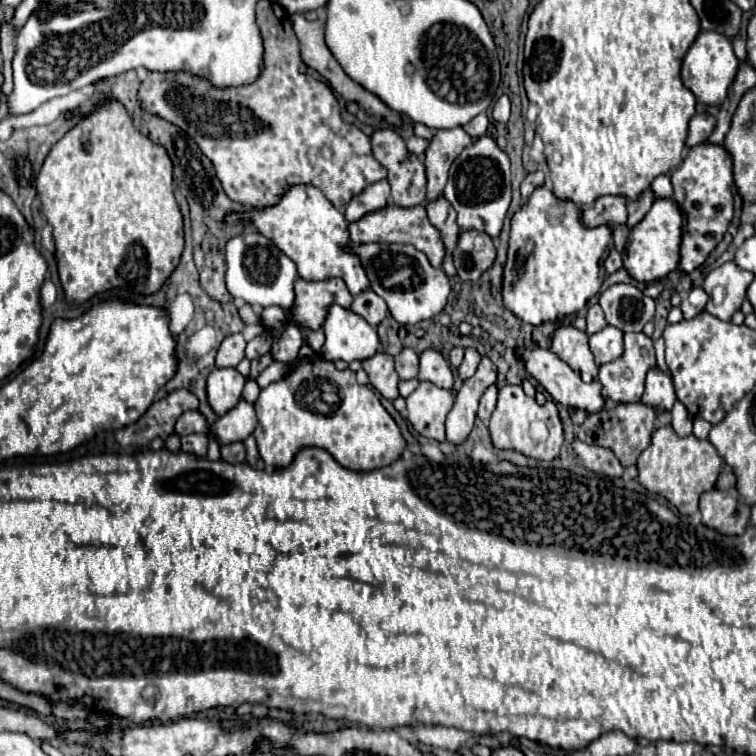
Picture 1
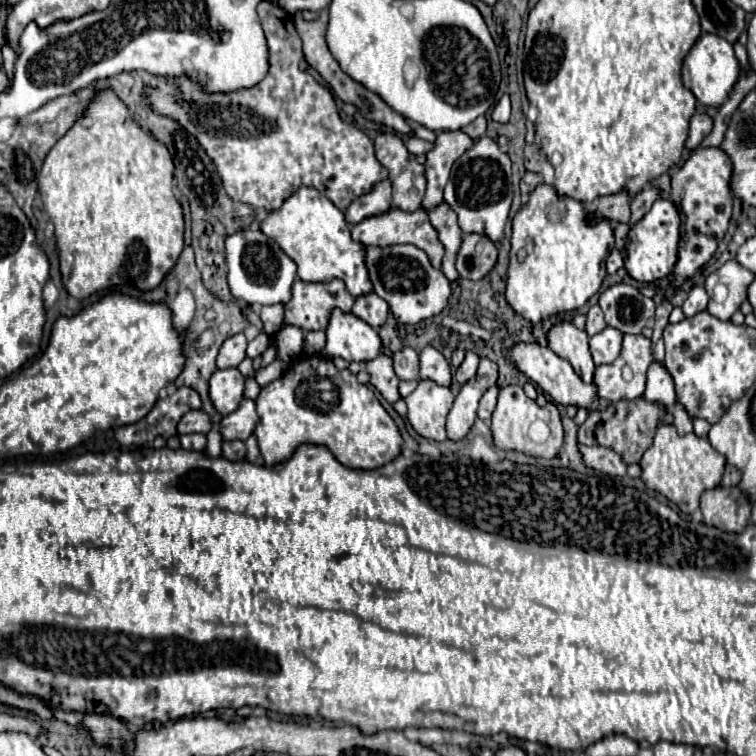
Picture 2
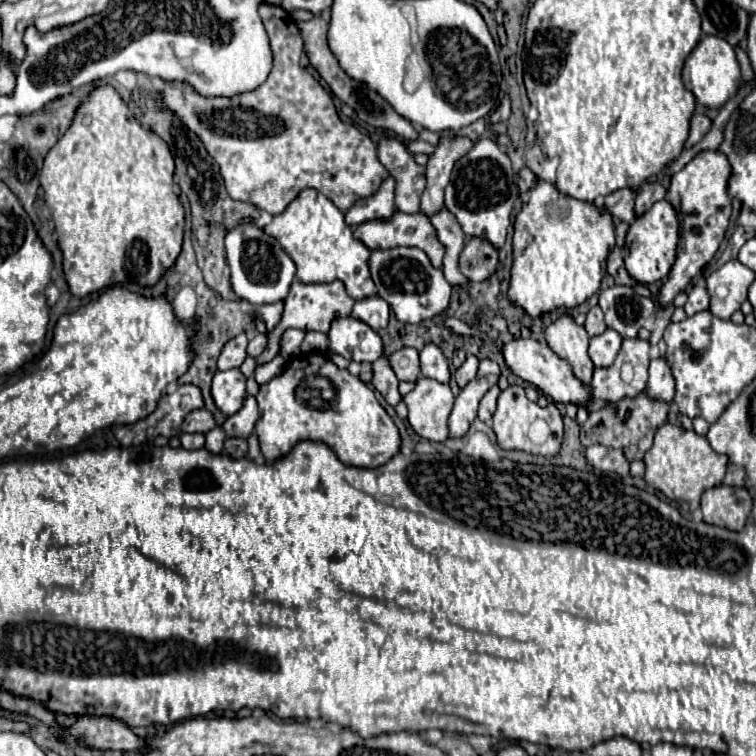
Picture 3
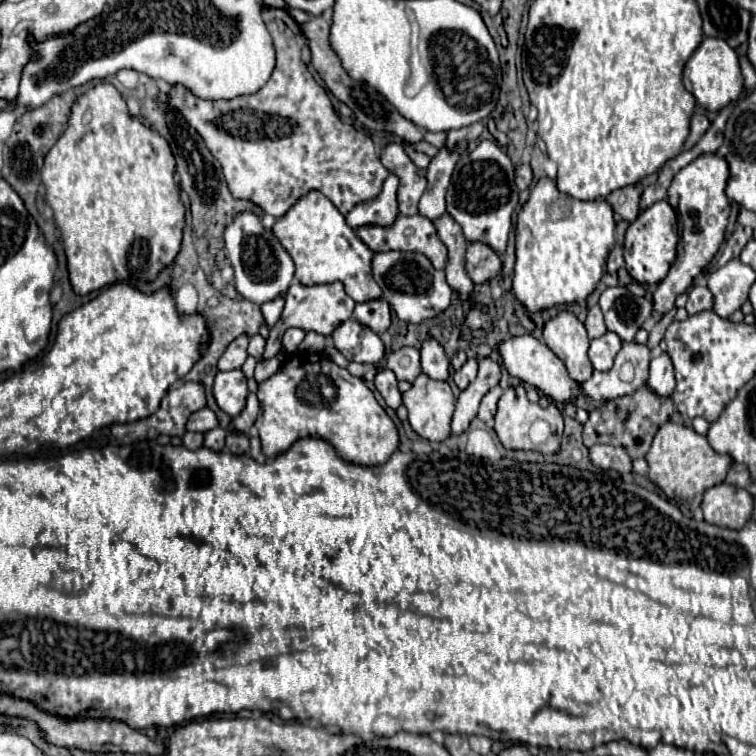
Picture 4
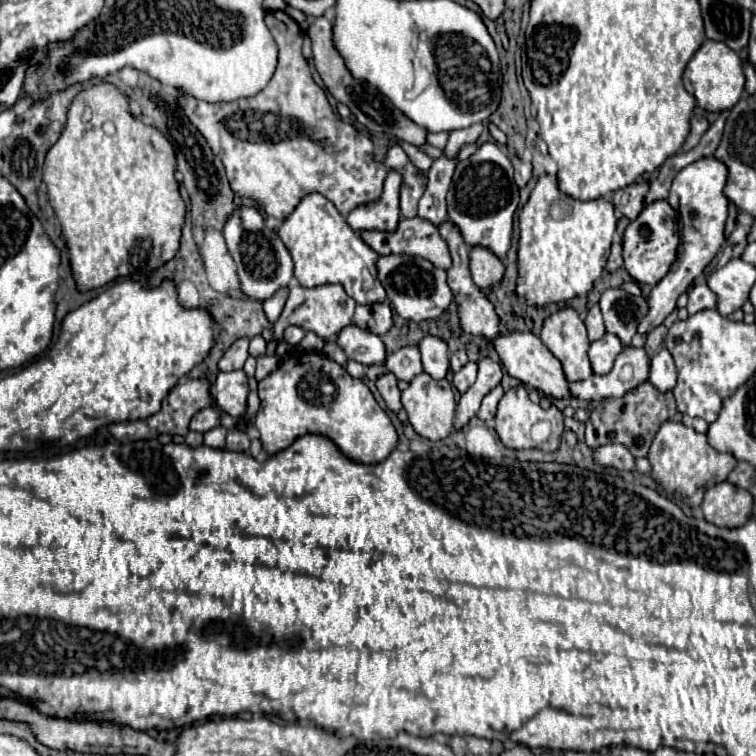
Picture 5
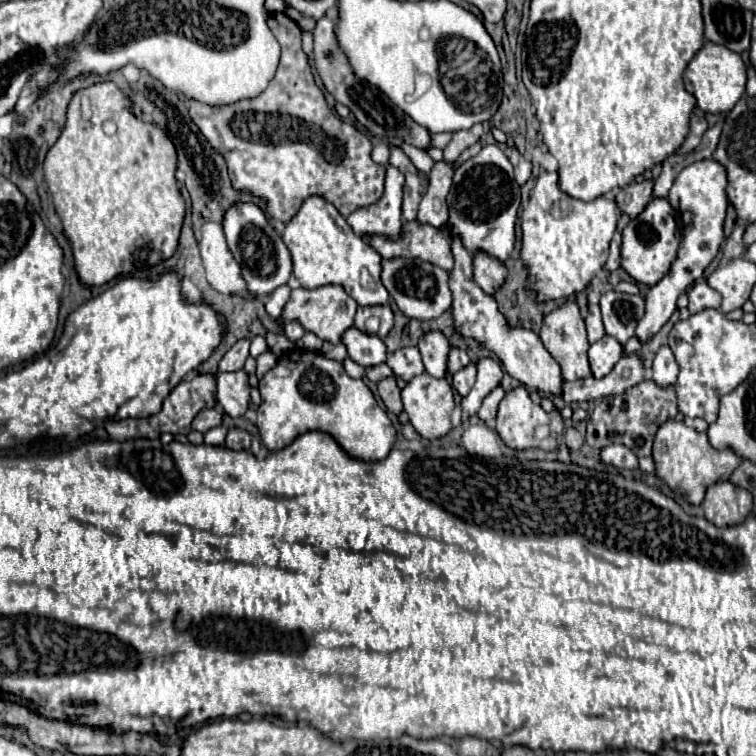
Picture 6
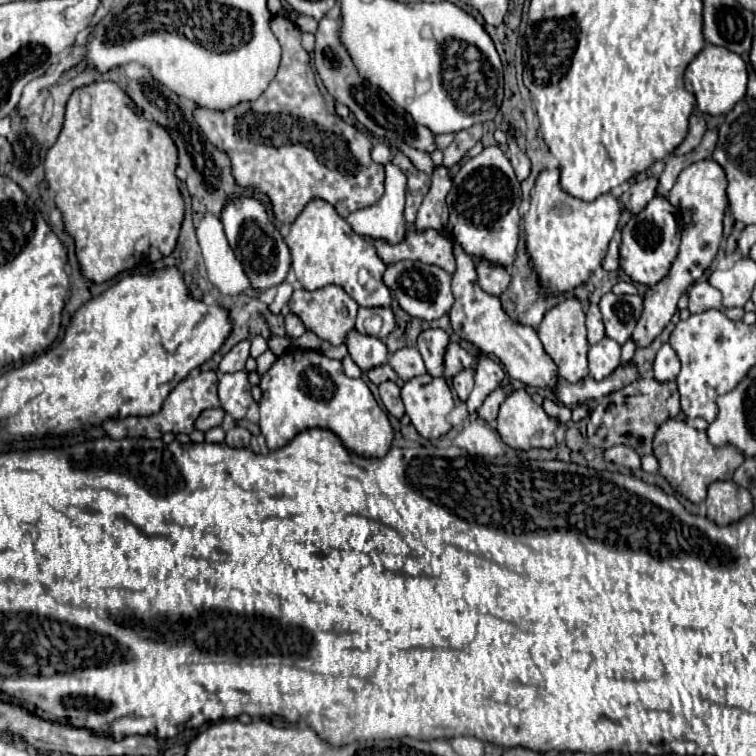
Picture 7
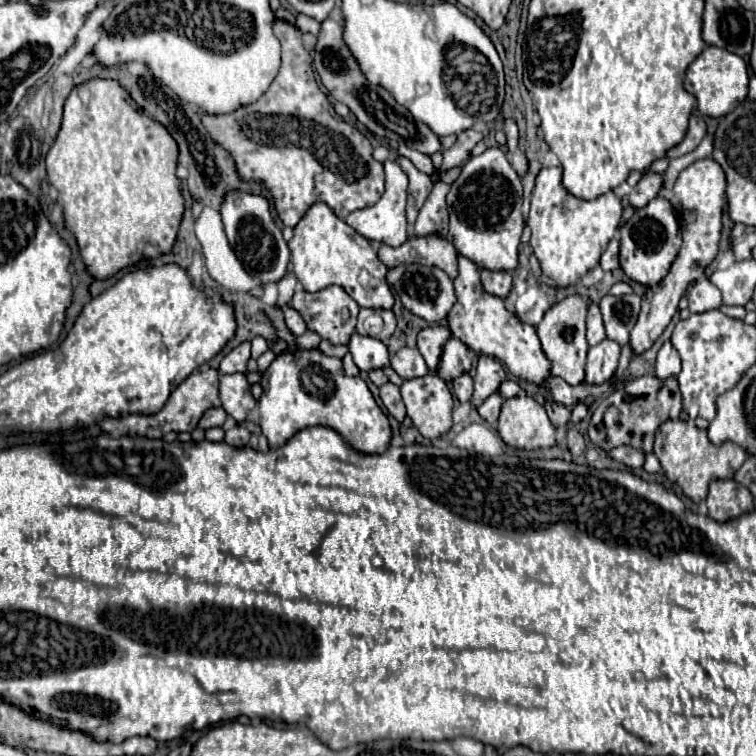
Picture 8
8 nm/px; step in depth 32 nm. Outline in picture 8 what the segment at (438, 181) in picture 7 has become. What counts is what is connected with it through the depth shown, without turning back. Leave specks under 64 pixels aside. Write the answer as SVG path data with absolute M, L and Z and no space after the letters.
M442 170L434 174L434 188L426 198L424 206L418 212L414 224L414 236L426 236L428 232L436 232L440 236L448 236L448 210L446 210L446 194L450 184L442 180Z

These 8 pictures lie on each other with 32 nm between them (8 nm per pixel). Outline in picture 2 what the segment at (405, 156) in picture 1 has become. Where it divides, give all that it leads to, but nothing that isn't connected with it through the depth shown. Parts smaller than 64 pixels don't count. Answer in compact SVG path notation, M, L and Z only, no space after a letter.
M378 134L374 138L374 150L378 162L388 170L392 182L392 204L408 212L420 208L426 188L424 166L406 150L398 134Z

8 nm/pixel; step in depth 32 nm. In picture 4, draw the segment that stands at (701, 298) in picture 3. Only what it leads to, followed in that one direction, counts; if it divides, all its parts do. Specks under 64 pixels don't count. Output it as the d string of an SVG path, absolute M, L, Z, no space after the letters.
M692 286L692 290L688 292L686 312L692 316L696 312L710 310L710 308L712 308L712 294L708 292L708 288L706 286Z

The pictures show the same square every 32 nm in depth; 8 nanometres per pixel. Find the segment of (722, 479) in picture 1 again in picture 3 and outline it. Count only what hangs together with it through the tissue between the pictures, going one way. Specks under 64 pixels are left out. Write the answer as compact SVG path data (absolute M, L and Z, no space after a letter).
M728 464L728 470L726 470L726 478L722 480L724 486L744 486L744 468L738 468L734 464Z

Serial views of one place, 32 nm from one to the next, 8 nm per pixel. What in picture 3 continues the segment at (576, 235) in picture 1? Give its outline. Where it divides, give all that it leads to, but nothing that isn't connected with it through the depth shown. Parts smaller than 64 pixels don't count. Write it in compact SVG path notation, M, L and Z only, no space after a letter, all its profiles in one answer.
M540 180L530 192L530 200L514 218L514 236L512 236L512 268L510 268L510 286L508 298L530 318L540 318L542 314L554 312L558 308L574 308L586 302L592 294L598 292L600 280L604 276L602 268L608 258L608 252L614 248L614 224L612 216L604 208L574 200L560 194L554 184Z

